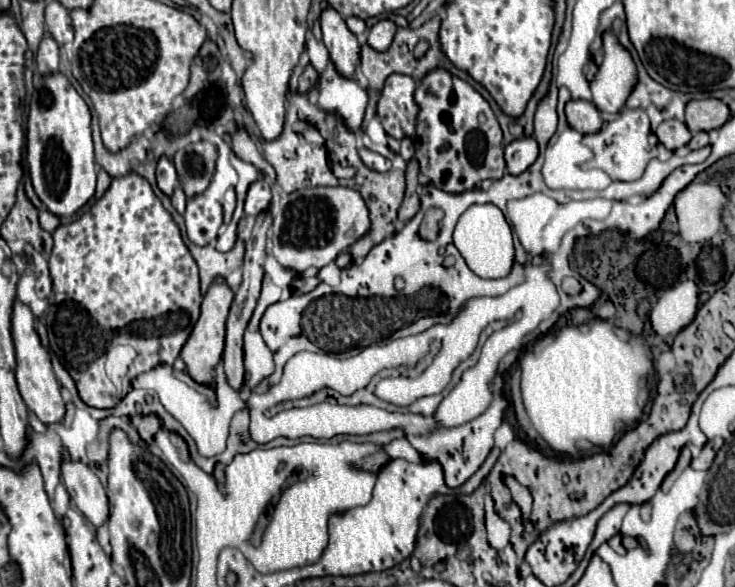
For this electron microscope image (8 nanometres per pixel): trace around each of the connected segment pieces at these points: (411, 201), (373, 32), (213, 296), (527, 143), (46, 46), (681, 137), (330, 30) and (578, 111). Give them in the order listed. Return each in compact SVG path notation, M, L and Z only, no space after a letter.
M412 193L412 195L408 195L408 197L402 201L400 211L398 211L398 219L400 219L402 223L406 223L406 221L410 221L410 219L418 213L418 209L420 209L420 199L418 199L416 193Z
M388 19L384 21L378 21L376 25L370 27L370 33L368 33L368 45L376 51L388 51L388 47L392 45L392 39L394 39L394 33L396 33L396 25Z
M224 283L224 285L212 285L204 297L204 303L202 303L202 313L200 313L200 319L198 323L194 325L192 329L192 335L188 337L186 345L182 347L182 361L186 363L186 373L200 385L208 385L208 387L214 387L214 375L216 375L216 367L222 359L222 353L224 353L224 343L226 343L226 331L224 331L224 323L226 323L226 317L228 317L228 311L230 311L230 303L232 303L232 291L230 287Z
M534 137L512 141L504 149L504 157L506 157L508 173L510 175L520 175L536 161L536 157L538 157L538 143L536 143Z
M44 35L40 49L36 53L36 63L38 63L40 75L58 73L58 45L50 35Z
M670 119L670 121L662 121L656 129L656 137L660 139L660 143L668 149L668 151L674 151L678 147L684 147L688 145L688 141L692 139L692 133L688 131L688 127L676 119Z
M324 9L320 15L324 45L330 53L330 61L342 77L354 79L356 67L360 65L360 45L354 33L346 27L344 19L332 11Z
M570 101L566 105L566 115L568 115L568 123L572 129L580 131L582 135L590 135L590 133L598 133L604 125L604 119L598 111L598 107L590 101Z

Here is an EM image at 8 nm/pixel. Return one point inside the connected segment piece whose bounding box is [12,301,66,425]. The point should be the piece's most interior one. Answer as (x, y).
(38, 385)

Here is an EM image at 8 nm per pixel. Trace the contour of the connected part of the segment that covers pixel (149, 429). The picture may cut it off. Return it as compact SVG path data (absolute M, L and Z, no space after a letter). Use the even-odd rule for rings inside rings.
M146 415L146 417L140 417L140 423L138 423L138 433L140 433L140 439L150 443L154 433L160 429L160 419L156 419L156 415Z

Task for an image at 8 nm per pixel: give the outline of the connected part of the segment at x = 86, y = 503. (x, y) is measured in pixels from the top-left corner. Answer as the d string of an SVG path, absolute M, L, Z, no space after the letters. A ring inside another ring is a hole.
M62 463L62 481L76 505L76 509L88 519L88 523L98 529L110 519L110 501L100 479L92 467L84 463Z

